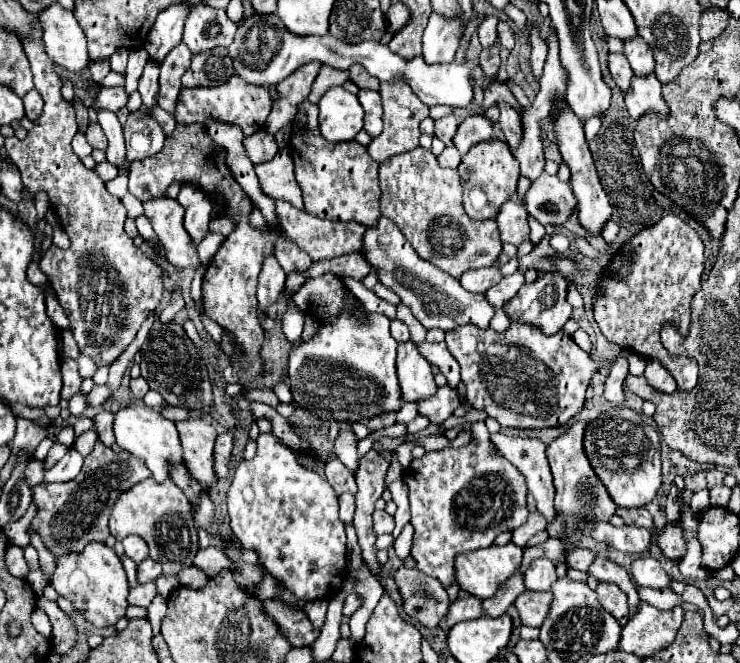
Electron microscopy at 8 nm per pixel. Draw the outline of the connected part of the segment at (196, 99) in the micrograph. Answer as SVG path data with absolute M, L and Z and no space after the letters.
M237 74L231 76L229 82L215 86L215 88L183 88L179 94L179 102L175 108L175 120L179 124L203 124L207 118L217 118L223 122L233 122L239 124L245 132L245 136L255 134L257 130L263 128L267 116L271 112L271 98L267 88L263 86L253 86L241 80Z

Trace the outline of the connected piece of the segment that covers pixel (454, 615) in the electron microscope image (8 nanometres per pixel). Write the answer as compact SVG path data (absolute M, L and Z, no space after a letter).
M469 596L469 598L457 598L451 606L449 606L449 612L447 612L447 624L449 626L455 626L463 620L473 620L473 618L479 618L481 616L481 600L475 598L475 596Z

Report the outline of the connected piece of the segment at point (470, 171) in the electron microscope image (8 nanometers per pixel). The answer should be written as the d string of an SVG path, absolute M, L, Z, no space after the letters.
M491 140L491 142L479 142L473 146L461 160L461 166L457 172L465 178L465 194L463 194L463 206L465 212L473 220L487 220L495 218L495 214L501 210L505 200L511 200L517 192L519 182L519 162L513 156L507 142Z

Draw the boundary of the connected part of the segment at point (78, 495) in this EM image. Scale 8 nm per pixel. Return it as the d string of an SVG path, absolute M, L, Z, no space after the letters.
M97 440L93 452L85 458L81 474L67 484L49 484L41 482L33 486L33 502L37 514L31 522L45 544L45 548L55 556L67 556L71 552L83 550L89 542L105 542L109 538L109 514L117 498L133 488L135 484L147 480L151 474L145 470L145 464L139 458L133 458L129 452L115 454L101 440Z

